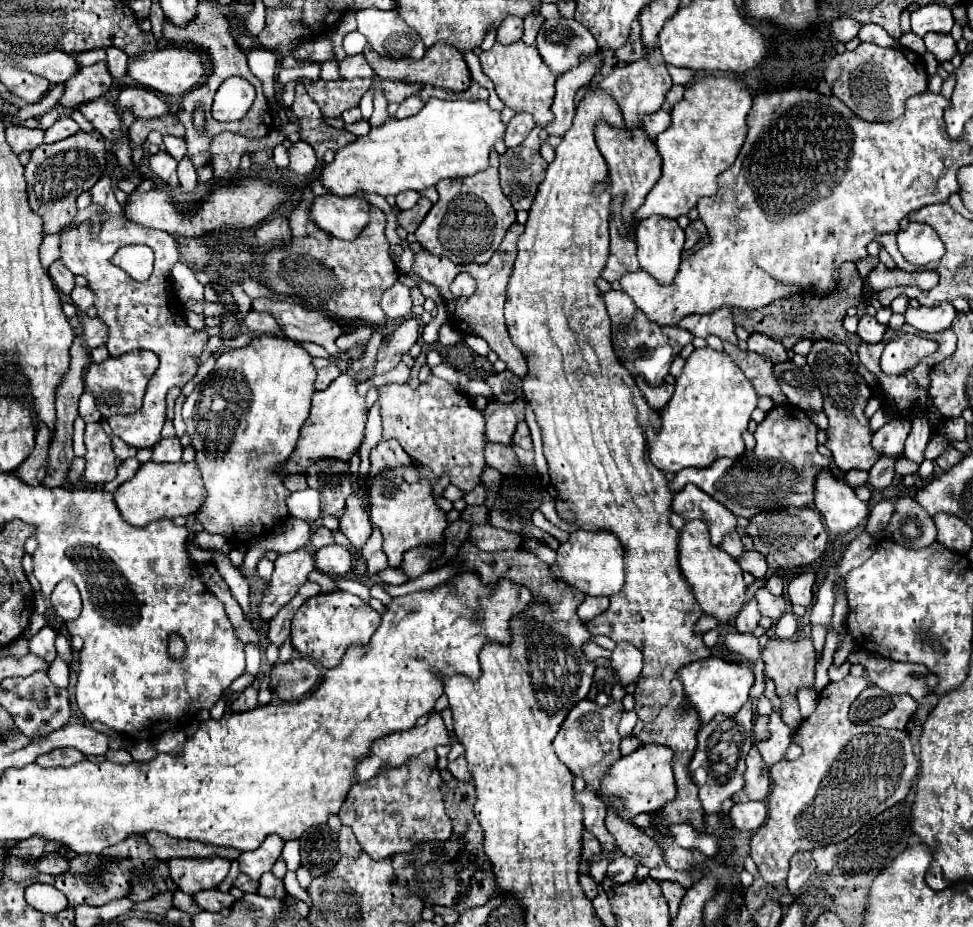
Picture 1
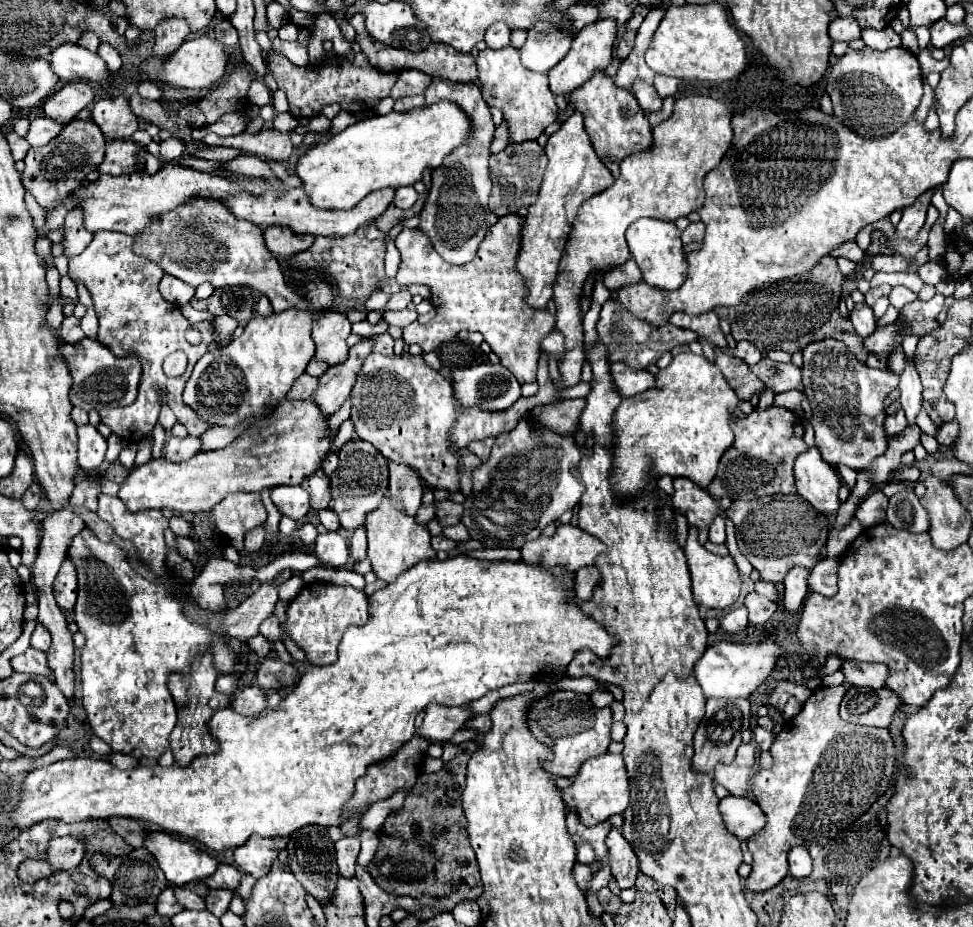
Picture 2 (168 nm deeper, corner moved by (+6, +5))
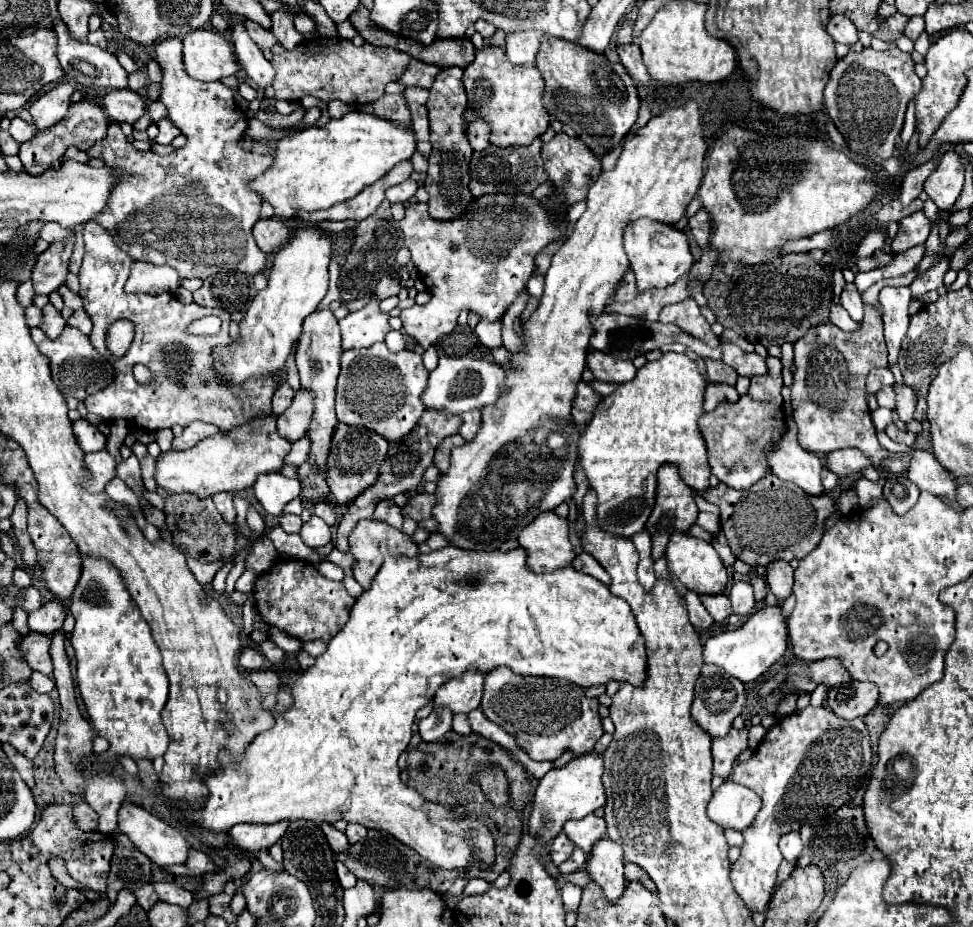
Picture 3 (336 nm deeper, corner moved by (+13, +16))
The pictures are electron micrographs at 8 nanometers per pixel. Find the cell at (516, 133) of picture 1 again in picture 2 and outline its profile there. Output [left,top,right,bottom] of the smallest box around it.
[491,123,509,153]

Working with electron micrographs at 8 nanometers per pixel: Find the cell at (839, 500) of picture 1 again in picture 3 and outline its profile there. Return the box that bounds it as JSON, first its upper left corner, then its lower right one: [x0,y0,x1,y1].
[768,418,824,496]

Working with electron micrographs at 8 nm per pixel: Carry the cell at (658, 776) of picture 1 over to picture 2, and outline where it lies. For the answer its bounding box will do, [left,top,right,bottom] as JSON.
[561,753,629,827]

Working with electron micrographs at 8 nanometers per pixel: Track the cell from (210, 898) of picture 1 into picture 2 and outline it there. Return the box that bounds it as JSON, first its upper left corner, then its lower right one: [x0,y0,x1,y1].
[175,889,205,909]

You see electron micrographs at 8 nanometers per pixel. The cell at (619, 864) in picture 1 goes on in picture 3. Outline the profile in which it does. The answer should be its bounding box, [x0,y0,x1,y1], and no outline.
[560,882,582,910]

